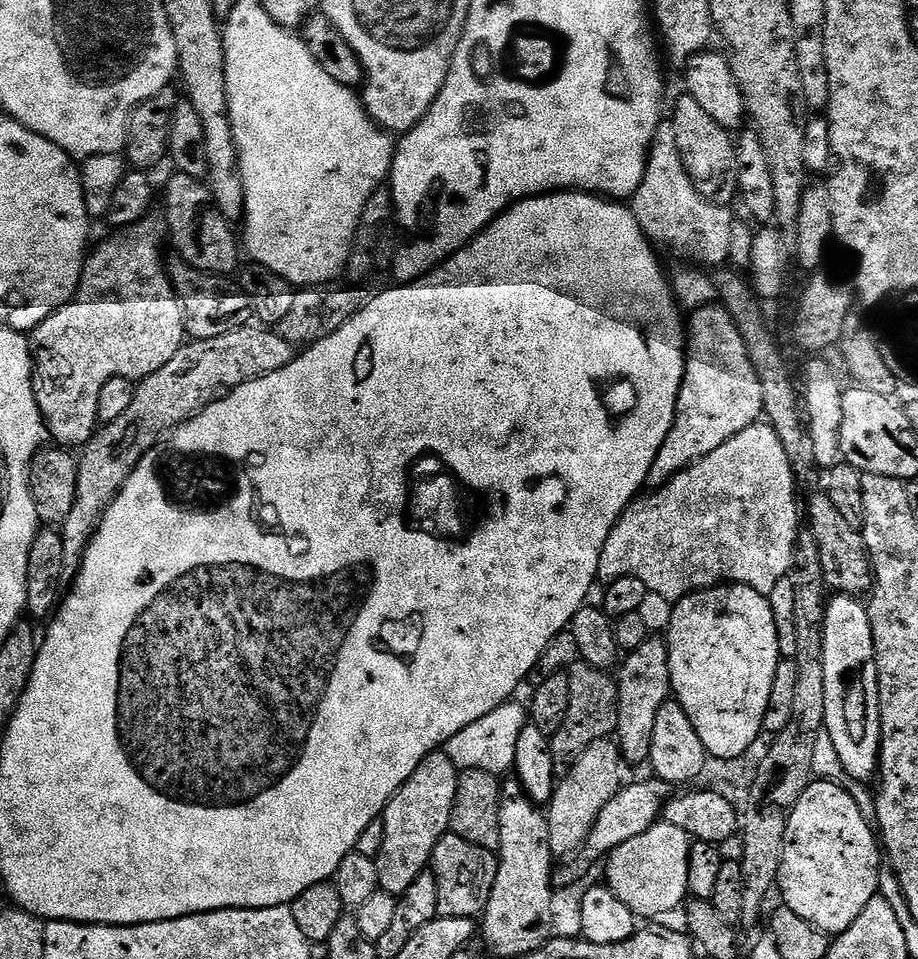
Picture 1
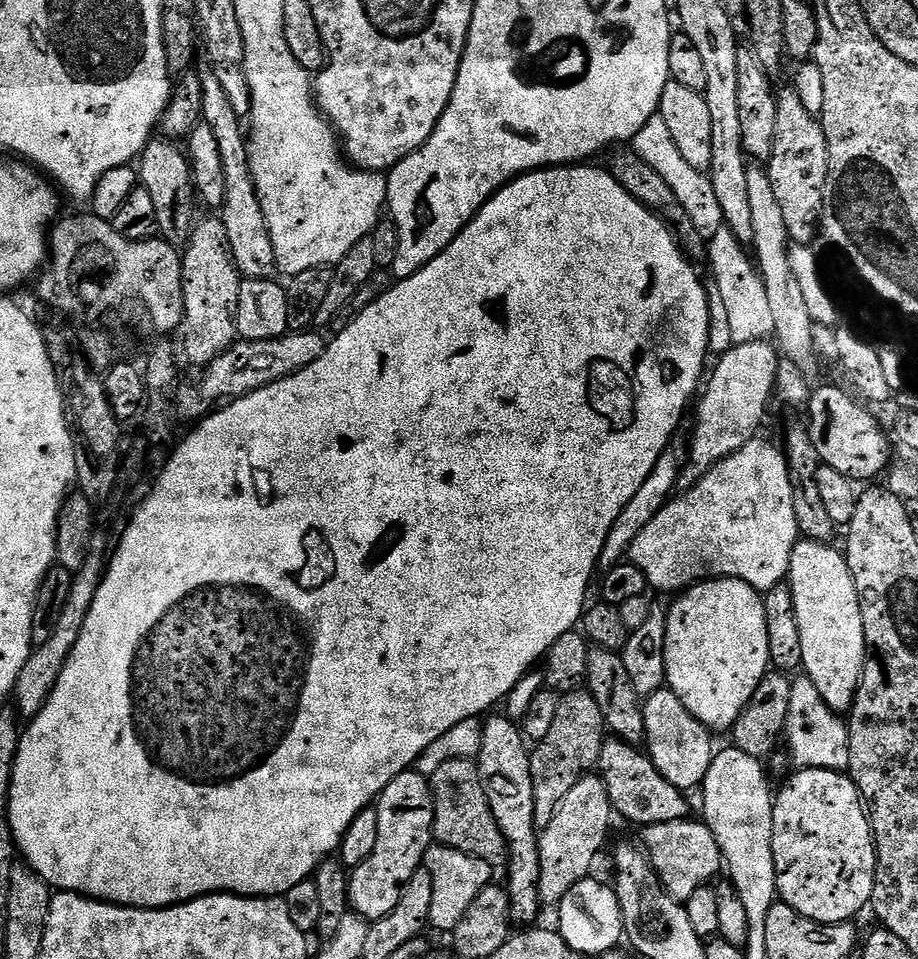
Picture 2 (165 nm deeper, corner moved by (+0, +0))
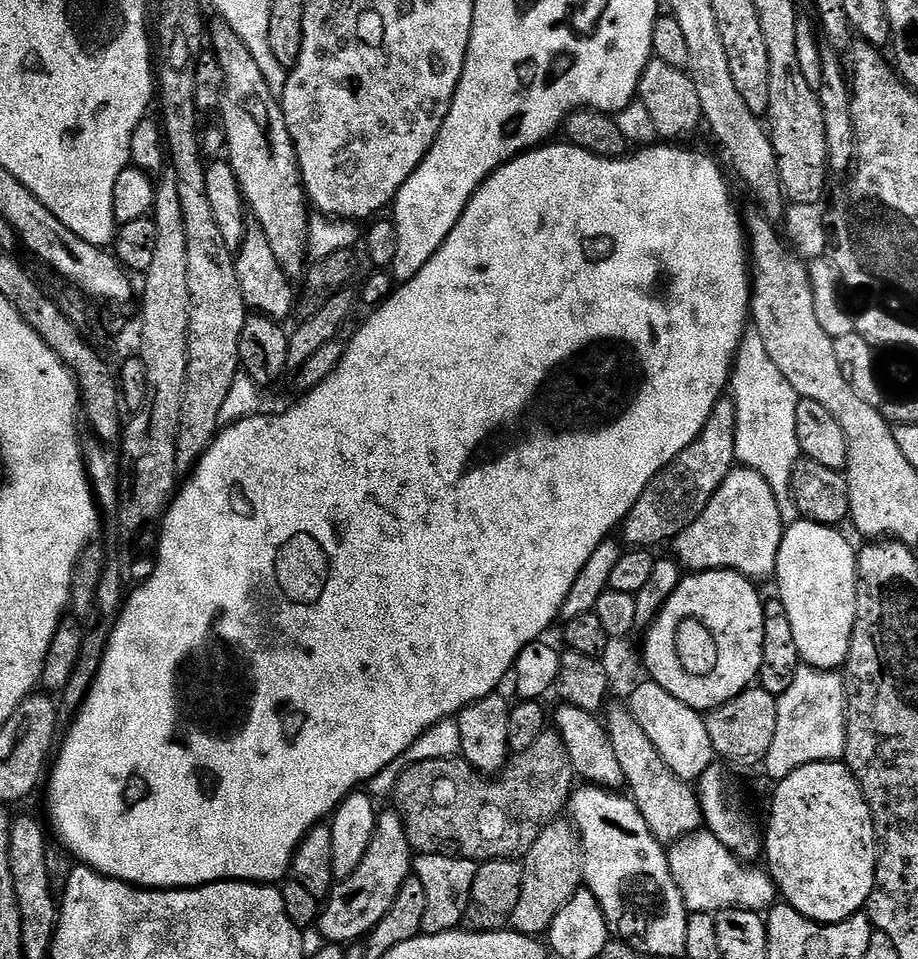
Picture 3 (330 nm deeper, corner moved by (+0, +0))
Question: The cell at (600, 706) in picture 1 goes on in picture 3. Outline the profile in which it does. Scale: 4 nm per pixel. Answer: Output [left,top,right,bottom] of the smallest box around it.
[394,730,574,862]

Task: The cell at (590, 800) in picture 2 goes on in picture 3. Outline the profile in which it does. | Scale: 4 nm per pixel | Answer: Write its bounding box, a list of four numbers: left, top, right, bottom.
[510,823,584,937]

